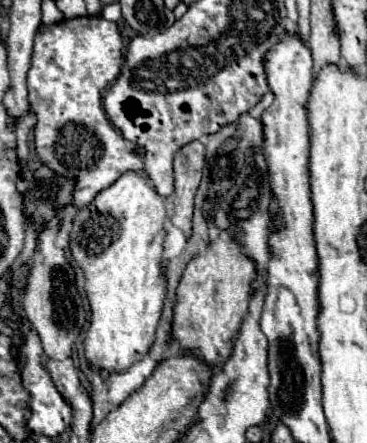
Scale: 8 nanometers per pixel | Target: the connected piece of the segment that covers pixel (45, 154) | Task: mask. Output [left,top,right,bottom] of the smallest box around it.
[26,16,144,208]

